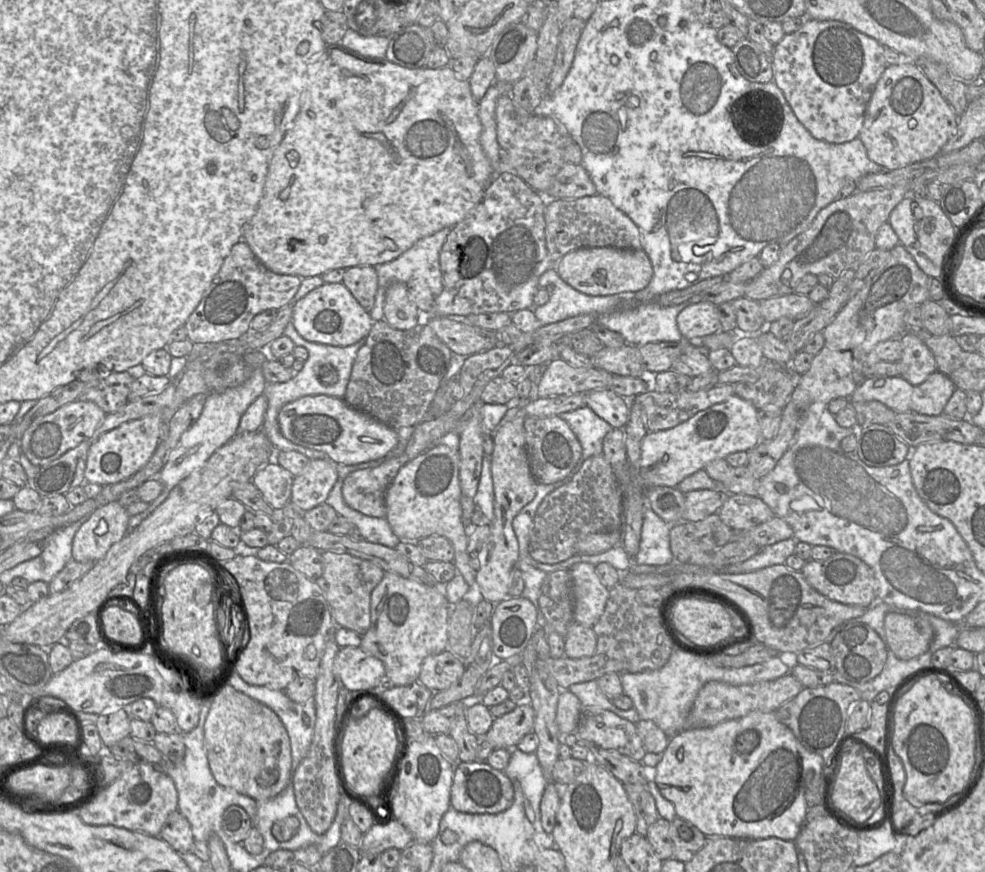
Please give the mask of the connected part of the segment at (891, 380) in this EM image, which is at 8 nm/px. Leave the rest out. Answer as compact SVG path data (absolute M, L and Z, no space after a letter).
M937 370L919 385L912 385L901 376L870 376L854 390L849 400L851 403L875 400L883 403L895 413L916 412L937 416L943 413L944 407L955 389L953 381Z

